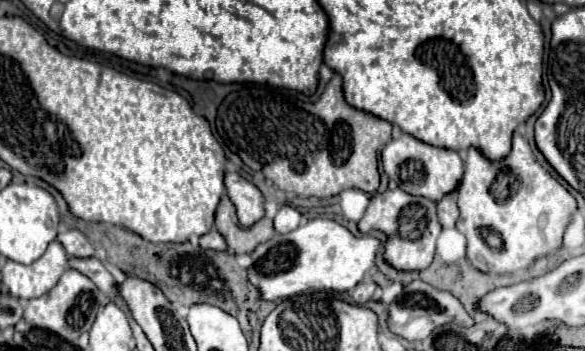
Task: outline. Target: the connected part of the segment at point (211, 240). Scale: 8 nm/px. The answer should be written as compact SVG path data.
M212 229L210 233L206 233L206 235L200 237L200 247L204 247L204 249L216 249L216 251L228 249L226 239L216 229Z

